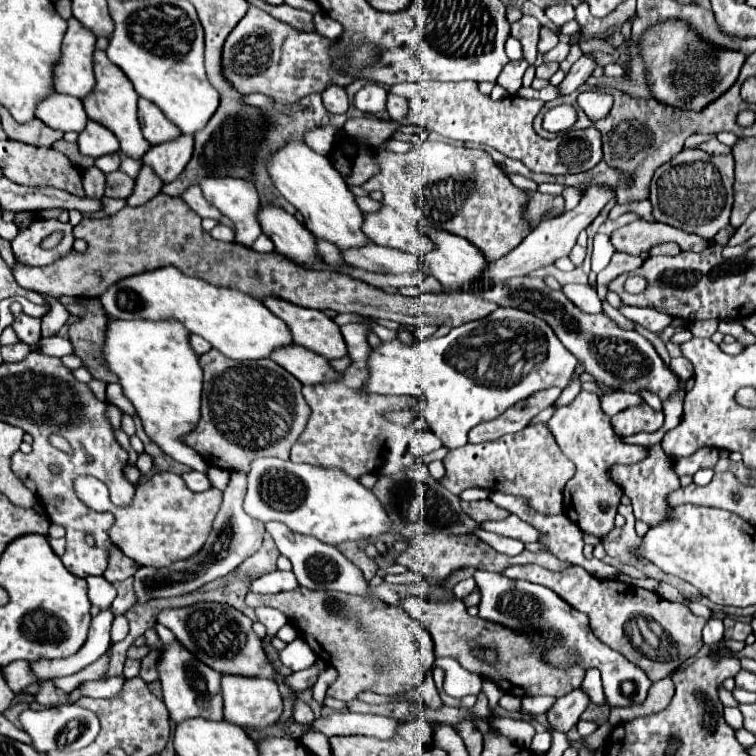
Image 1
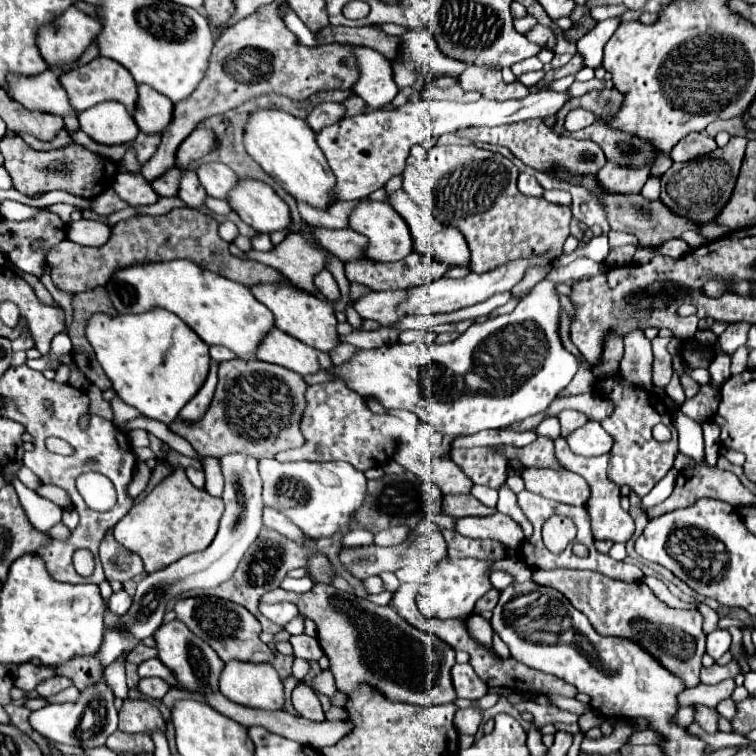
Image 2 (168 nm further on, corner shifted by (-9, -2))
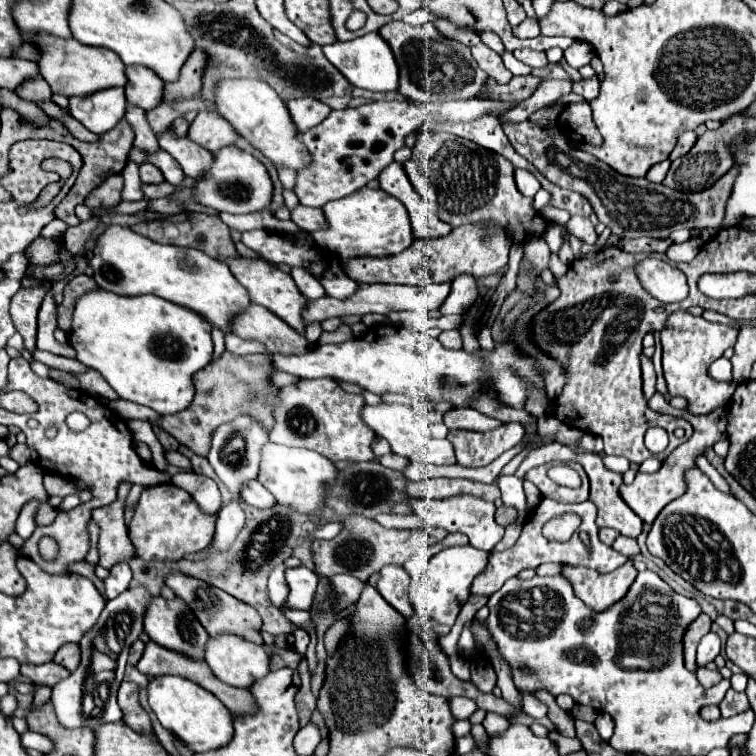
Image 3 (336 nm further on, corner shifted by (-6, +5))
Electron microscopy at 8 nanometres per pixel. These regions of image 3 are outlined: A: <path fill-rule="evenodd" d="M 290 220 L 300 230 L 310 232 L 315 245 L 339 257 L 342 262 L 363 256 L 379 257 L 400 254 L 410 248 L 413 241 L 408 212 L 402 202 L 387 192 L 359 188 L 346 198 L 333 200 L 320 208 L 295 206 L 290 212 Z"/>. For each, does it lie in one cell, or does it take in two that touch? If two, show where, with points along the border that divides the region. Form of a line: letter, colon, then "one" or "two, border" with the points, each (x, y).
A: two, border (322, 207), (325, 226), (310, 232)

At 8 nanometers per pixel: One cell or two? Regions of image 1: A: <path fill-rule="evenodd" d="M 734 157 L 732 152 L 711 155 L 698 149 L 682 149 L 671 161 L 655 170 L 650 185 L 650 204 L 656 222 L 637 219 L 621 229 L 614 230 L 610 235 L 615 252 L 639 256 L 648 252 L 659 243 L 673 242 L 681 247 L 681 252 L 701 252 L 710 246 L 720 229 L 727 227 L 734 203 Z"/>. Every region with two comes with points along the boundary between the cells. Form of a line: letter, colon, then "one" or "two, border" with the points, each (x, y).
A: two, border (656, 222), (665, 222), (689, 233), (698, 234), (710, 243)

